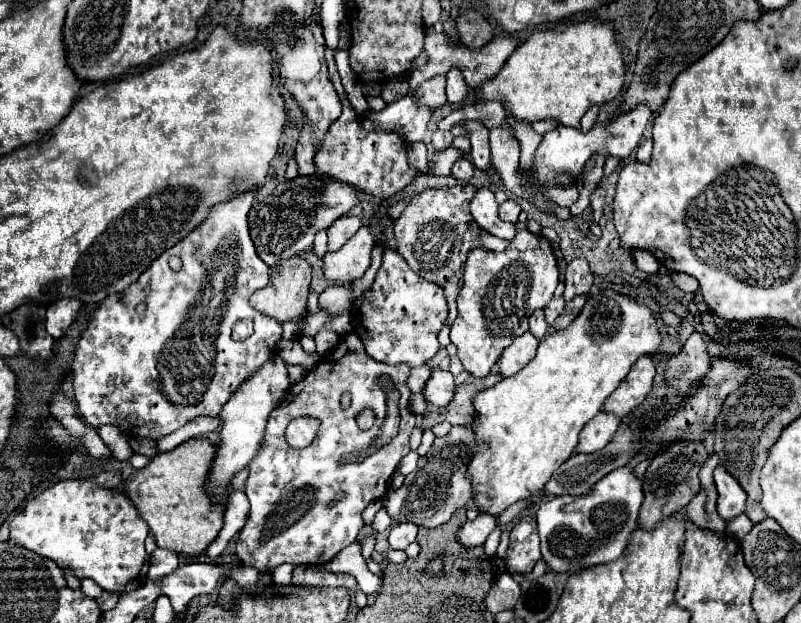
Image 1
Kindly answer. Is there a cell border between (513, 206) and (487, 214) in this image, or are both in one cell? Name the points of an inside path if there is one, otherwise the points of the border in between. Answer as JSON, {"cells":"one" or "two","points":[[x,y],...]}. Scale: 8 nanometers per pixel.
{"cells":"two","points":[[499,205],[499,217],[503,221],[510,222],[510,224],[515,224]]}

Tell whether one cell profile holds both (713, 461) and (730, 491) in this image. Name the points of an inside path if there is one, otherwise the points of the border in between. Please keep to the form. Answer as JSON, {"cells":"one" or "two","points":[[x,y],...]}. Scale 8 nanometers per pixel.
{"cells":"two","points":[[720,464],[716,468],[716,472],[713,473],[715,485],[718,491],[716,508],[718,516],[721,517],[721,519],[727,525]]}

